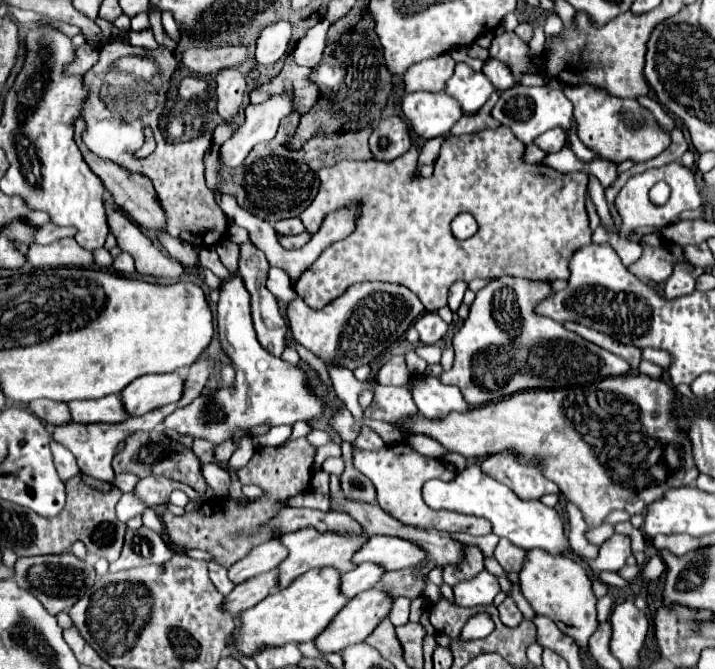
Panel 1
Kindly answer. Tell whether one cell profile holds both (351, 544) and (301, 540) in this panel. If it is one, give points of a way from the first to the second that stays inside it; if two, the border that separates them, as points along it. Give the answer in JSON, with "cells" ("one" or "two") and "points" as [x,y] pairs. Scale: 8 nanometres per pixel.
{"cells":"one","points":[[300,551]]}

